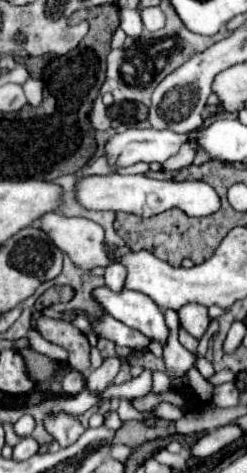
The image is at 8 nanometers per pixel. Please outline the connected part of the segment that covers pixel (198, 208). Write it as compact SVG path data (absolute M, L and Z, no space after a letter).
M144 174L122 176L84 176L76 180L76 200L86 210L112 210L112 212L130 212L138 216L154 216L170 208L180 208L190 216L208 216L214 214L220 206L220 198L214 188L206 182L164 182L152 180Z

